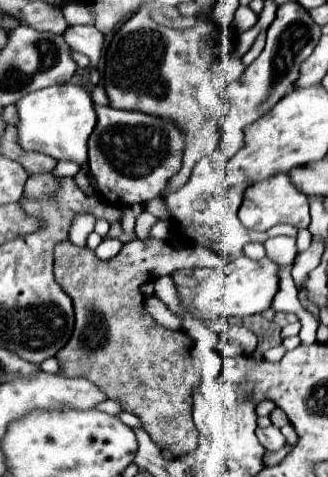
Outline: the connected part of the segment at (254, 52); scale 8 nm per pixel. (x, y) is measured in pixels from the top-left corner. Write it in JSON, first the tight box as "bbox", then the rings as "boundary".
{"bbox":[242,32,266,66],"boundary":[[[266,32],[258,34],[258,38],[256,38],[254,46],[252,46],[252,48],[250,48],[250,52],[242,58],[242,64],[244,64],[244,66],[248,66],[248,62],[250,62],[250,60],[258,58],[258,54],[260,54],[260,52],[262,52],[262,48],[264,48],[264,40],[266,40]]]}

